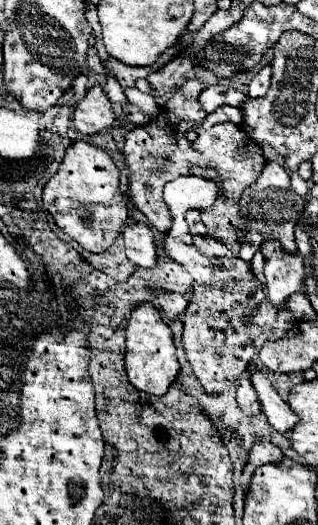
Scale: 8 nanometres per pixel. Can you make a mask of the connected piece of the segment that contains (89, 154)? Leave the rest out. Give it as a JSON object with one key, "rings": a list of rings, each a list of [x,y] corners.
{"rings":[[[75,141],[67,147],[59,171],[43,189],[43,207],[53,215],[61,231],[91,253],[107,251],[119,237],[121,227],[129,217],[127,201],[119,191],[119,169],[107,151],[87,141]]]}

